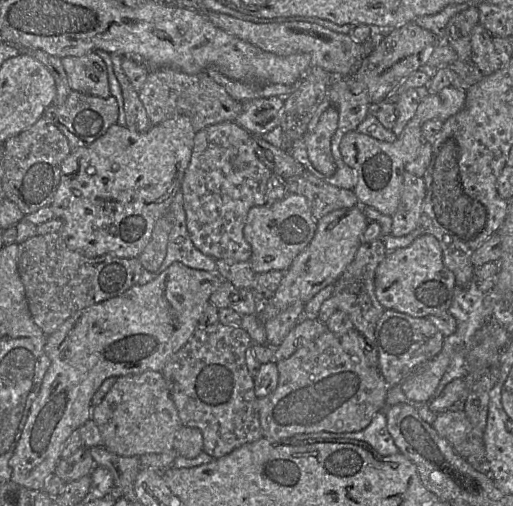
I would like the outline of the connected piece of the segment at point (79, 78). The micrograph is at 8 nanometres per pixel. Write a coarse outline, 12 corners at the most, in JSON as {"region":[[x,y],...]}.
{"region":[[96,51],[64,57],[72,90],[111,95],[107,65]]}

